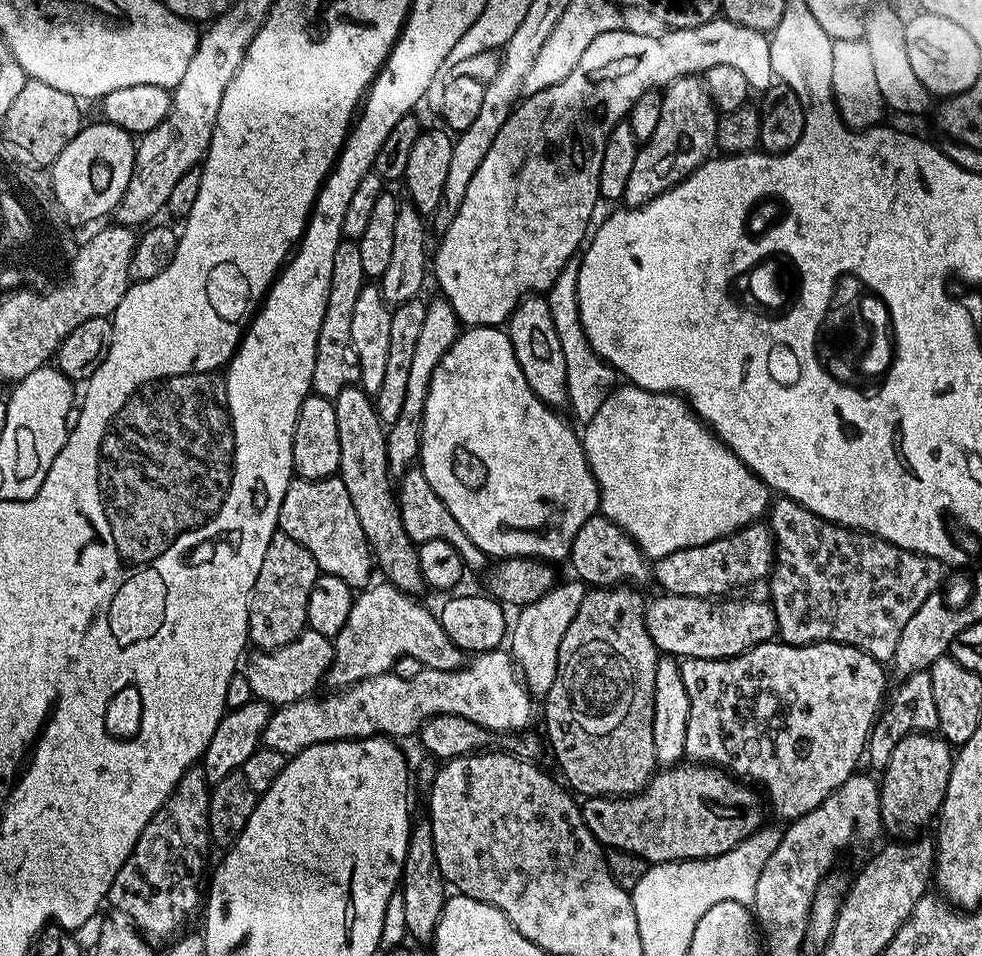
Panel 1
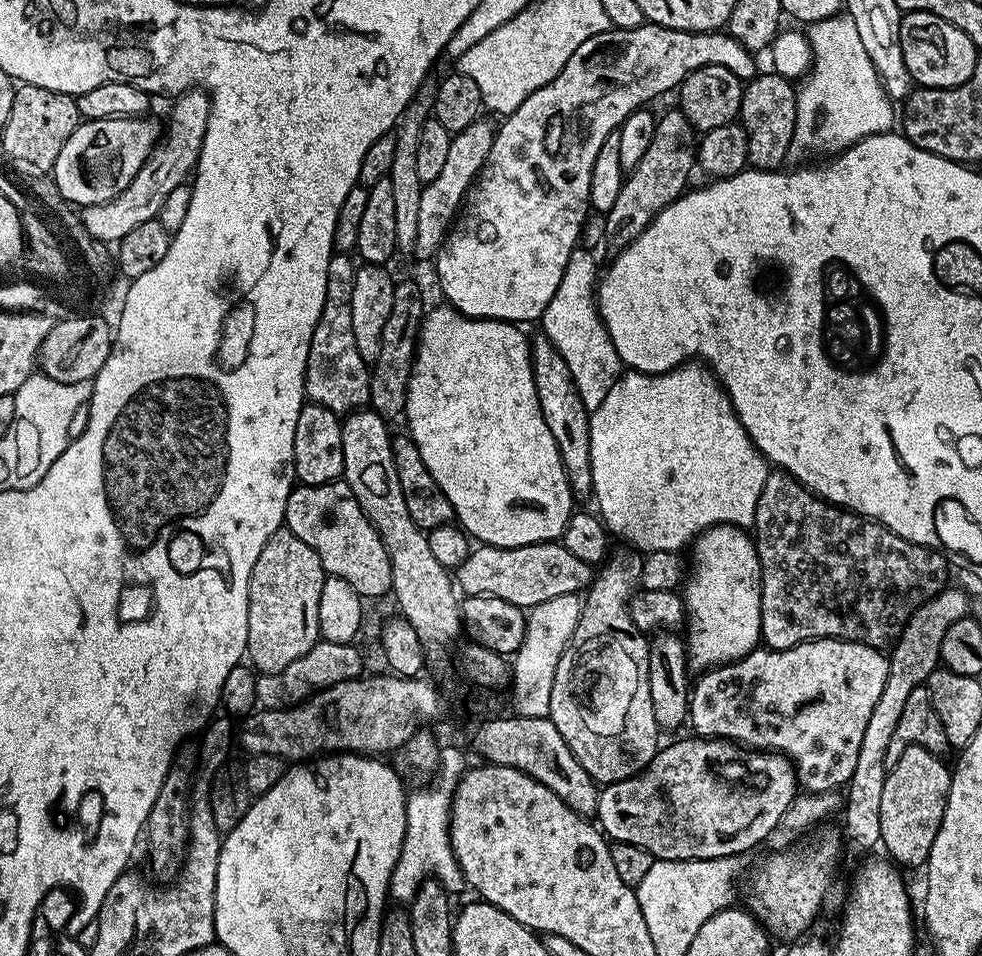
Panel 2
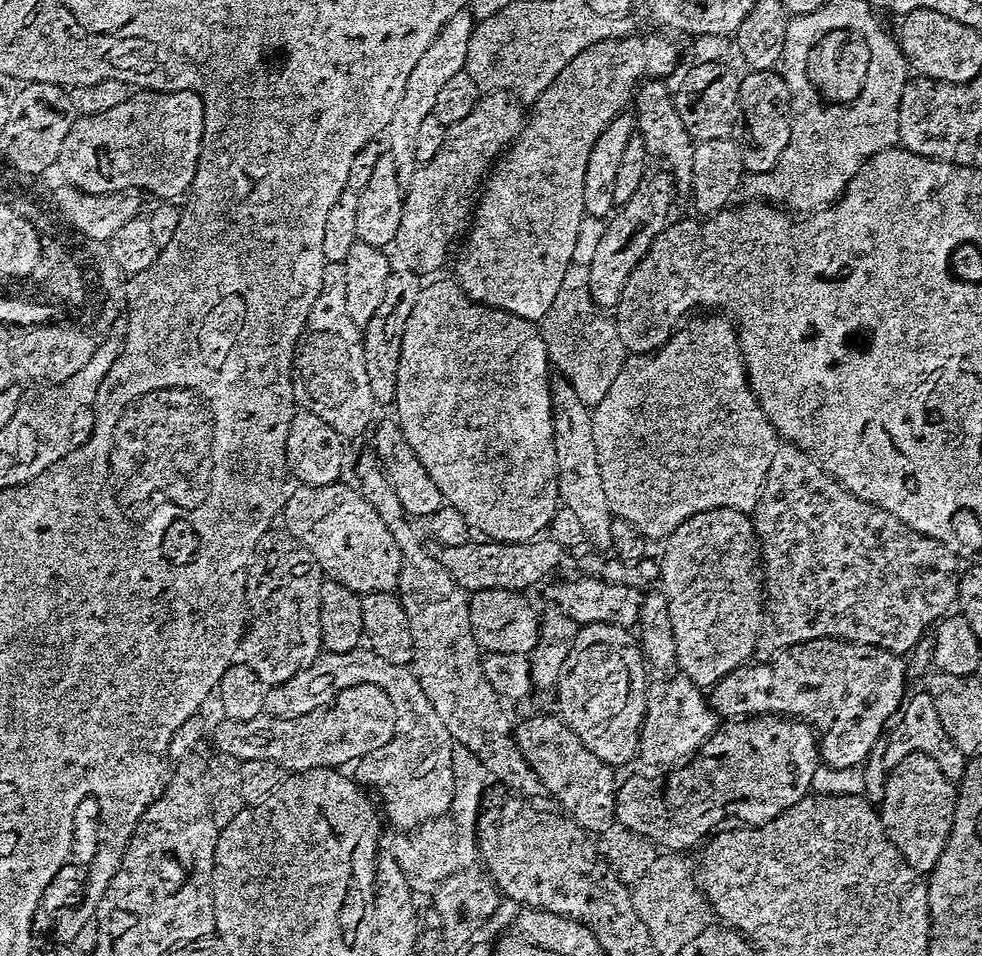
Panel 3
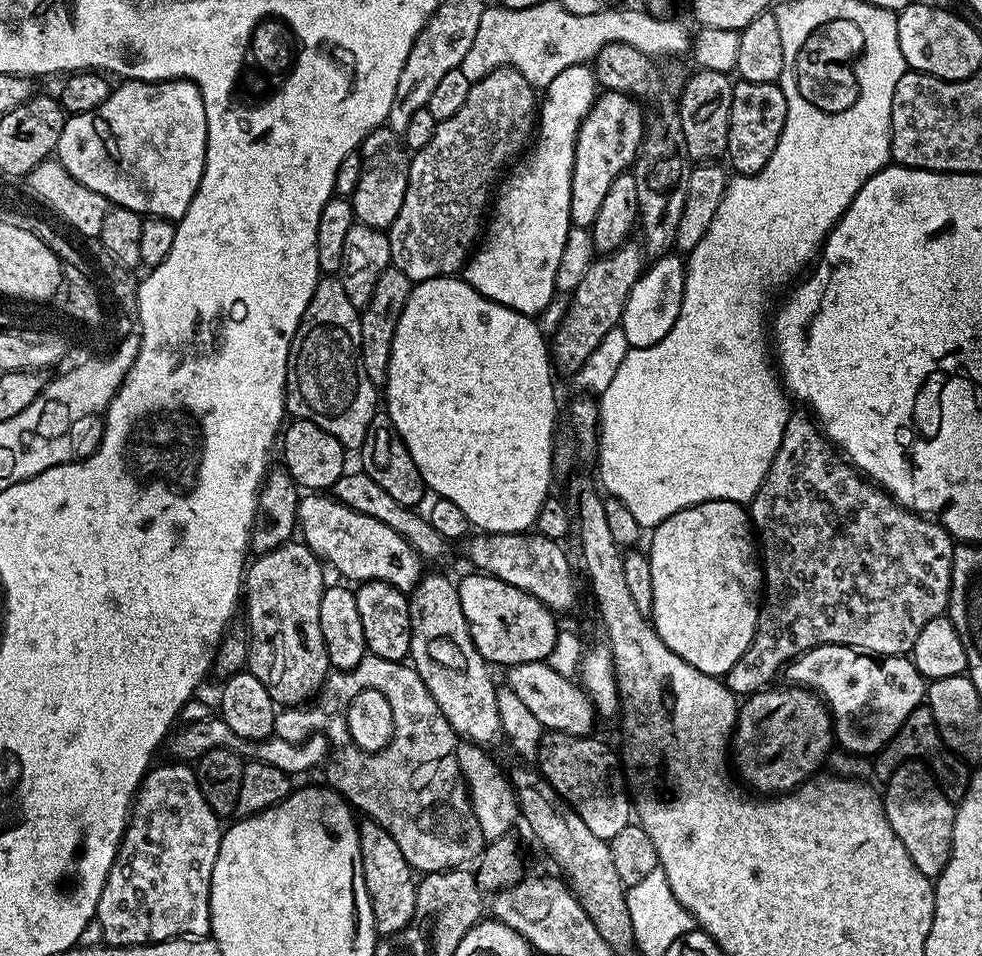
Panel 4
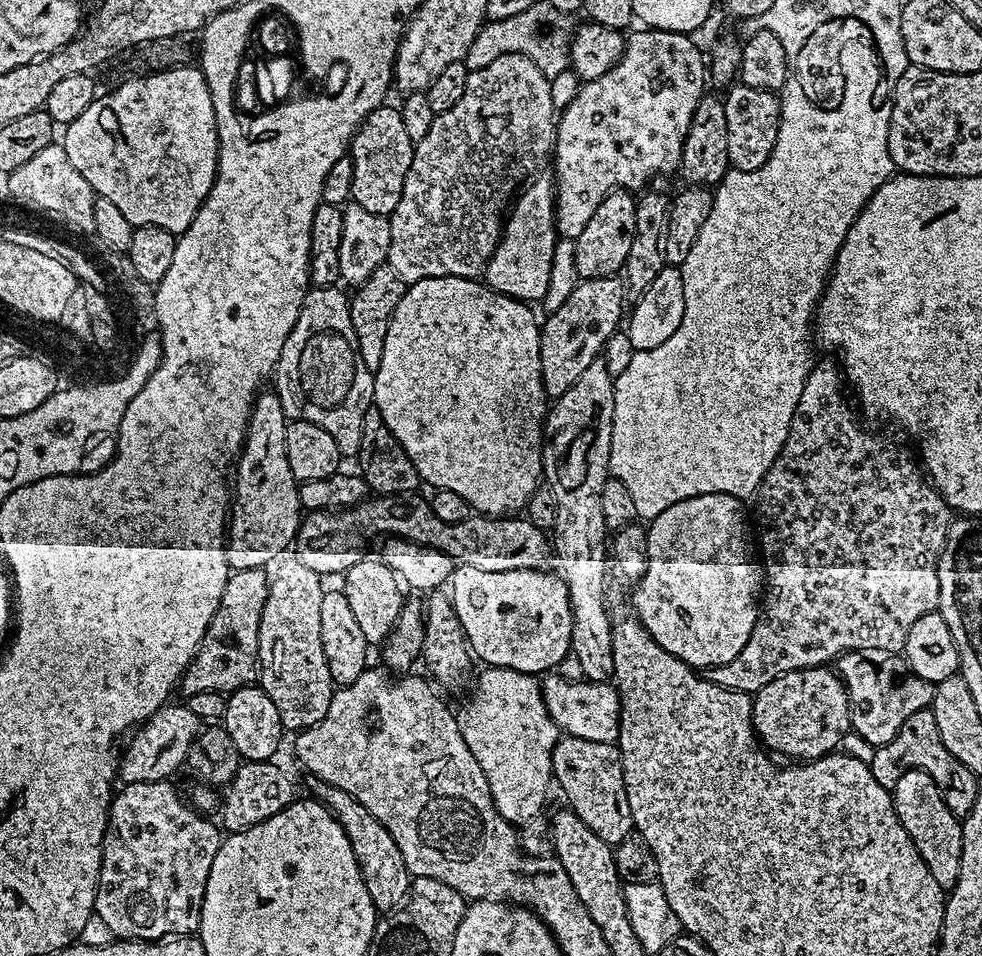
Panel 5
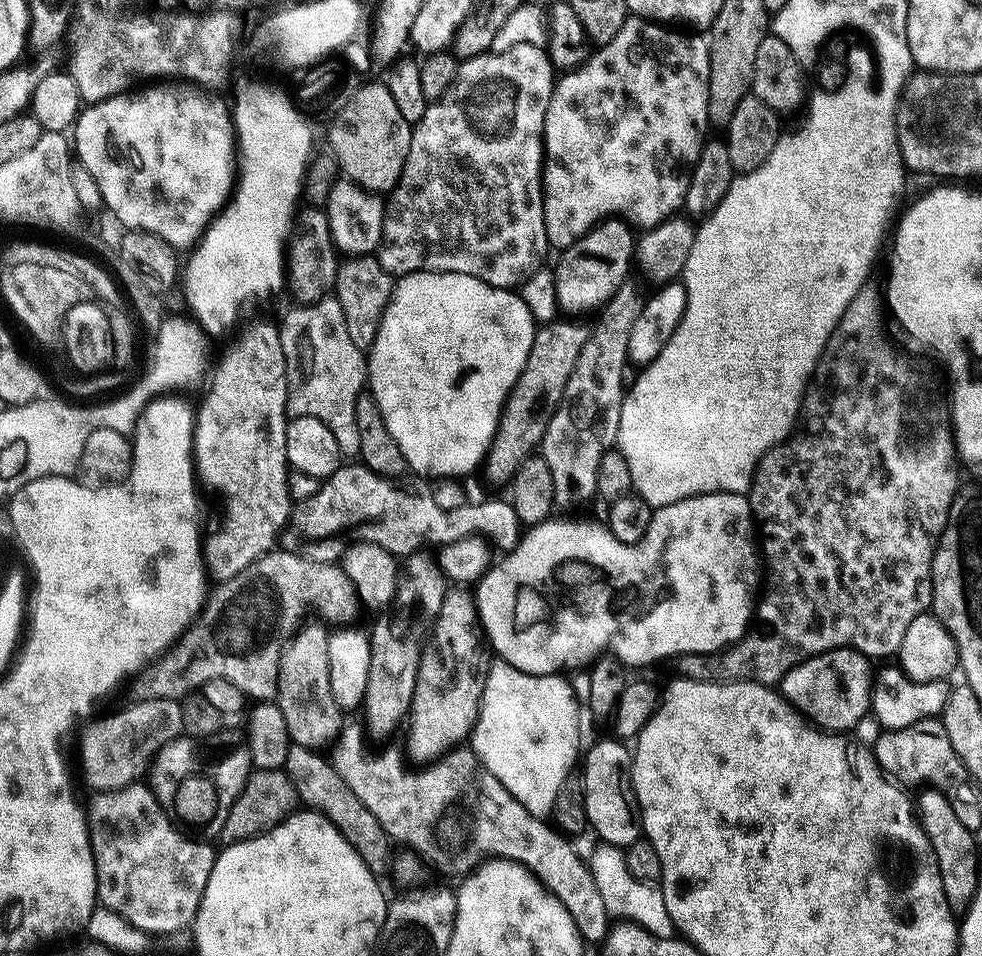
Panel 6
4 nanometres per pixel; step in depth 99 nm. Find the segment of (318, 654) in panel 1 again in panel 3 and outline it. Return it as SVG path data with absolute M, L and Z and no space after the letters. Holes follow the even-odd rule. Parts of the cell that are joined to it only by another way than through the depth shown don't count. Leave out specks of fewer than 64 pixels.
M361 646L345 652L321 651L309 668L298 670L298 674L294 674L294 678L290 678L285 684L274 684L267 689L263 715L274 718L298 718L310 710L326 708L342 690L358 686L356 680L363 684L371 684L376 680L372 672L380 672L380 660L376 660L372 648ZM364 660L368 660L368 664L364 664Z

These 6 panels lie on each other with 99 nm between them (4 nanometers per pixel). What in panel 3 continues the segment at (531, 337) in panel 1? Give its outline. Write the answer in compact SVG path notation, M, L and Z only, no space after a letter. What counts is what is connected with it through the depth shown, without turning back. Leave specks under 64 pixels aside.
M559 374L553 375L550 380L552 393L550 394L550 406L552 407L552 425L554 426L554 458L556 459L556 481L558 482L558 494L560 495L560 504L573 512L575 516L582 522L582 530L584 531L587 543L592 546L600 546L596 544L611 545L610 526L614 519L612 515L612 507L606 498L606 486L602 486L602 466L598 466L598 446L594 446L594 426L592 425L592 409L586 406L586 402L582 402L582 398L578 398L574 386L570 386L570 382L565 376Z

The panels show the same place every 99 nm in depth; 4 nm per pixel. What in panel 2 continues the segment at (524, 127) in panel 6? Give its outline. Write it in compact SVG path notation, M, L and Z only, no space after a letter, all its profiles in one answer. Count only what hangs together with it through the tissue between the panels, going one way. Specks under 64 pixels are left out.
M487 118L475 120L466 130L455 133L450 142L450 151L442 166L442 174L438 178L427 181L422 190L422 203L418 210L418 238L416 239L415 255L435 257L440 251L441 244L461 211L468 195L468 189L479 177L482 166L490 154L490 146L494 146L496 128Z

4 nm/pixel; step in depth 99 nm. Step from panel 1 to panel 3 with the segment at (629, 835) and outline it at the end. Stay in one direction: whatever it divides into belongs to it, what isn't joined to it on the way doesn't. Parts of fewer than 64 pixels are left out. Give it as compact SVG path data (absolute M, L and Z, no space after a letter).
M774 715L728 718L691 759L673 767L676 769L665 778L664 784L656 776L628 776L625 780L623 777L616 790L615 823L650 838L657 849L684 854L687 848L699 845L705 837L715 833L723 820L755 826L778 818L778 814L790 810L790 806L812 792L811 779L821 763L818 737L812 725L799 718Z

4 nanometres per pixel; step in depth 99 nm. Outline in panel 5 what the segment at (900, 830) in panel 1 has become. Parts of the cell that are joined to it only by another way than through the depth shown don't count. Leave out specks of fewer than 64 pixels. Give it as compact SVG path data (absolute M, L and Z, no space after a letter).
M917 768L901 771L891 794L898 820L922 854L922 860L926 862L926 868L930 870L934 882L938 882L938 886L945 890L952 889L958 882L958 870L962 870L964 825L961 817L956 816L950 806L946 806L934 778Z

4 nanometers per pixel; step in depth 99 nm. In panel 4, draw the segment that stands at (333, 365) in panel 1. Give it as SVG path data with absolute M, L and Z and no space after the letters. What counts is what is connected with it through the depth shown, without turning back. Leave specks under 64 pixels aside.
M321 275L288 350L284 406L289 417L309 420L314 426L322 426L326 434L334 434L345 450L362 447L366 430L378 415L378 388L366 378L360 361L359 339L360 312L346 298L339 275Z

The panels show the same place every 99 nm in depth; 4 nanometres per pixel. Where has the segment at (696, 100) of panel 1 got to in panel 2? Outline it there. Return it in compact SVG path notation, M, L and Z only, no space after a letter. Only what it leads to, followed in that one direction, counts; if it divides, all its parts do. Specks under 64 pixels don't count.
M673 110L657 119L654 142L650 142L642 162L638 162L633 172L625 175L622 190L618 190L618 198L606 214L606 240L608 244L613 244L613 249L619 250L633 244L661 210L684 195L689 187L688 179L691 178L692 171L695 173L698 168L697 147L698 133L683 112Z

